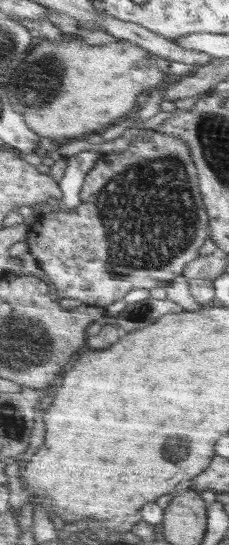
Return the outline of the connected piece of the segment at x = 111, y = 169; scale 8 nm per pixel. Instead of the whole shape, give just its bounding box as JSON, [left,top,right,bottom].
[26,131,210,308]

